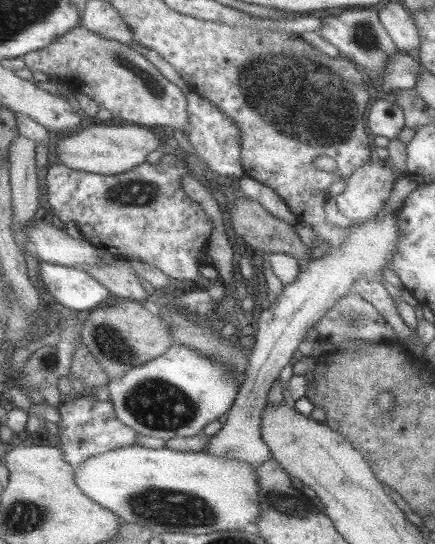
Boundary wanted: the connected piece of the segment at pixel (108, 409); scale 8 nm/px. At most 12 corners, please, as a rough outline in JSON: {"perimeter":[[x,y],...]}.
{"perimeter":[[72,396],[59,409],[63,459],[137,443],[111,400]]}

